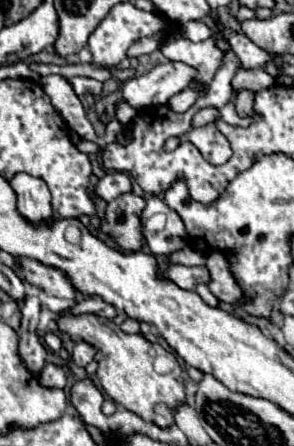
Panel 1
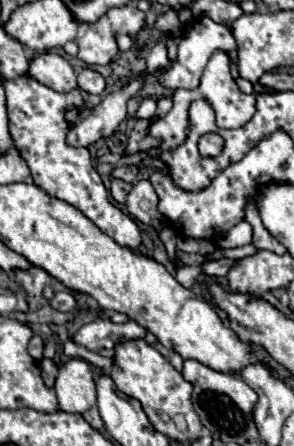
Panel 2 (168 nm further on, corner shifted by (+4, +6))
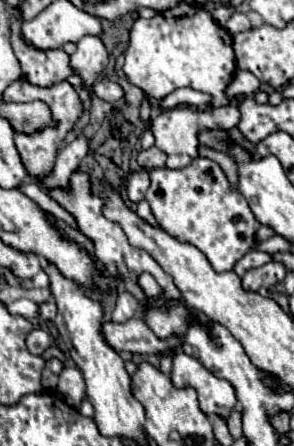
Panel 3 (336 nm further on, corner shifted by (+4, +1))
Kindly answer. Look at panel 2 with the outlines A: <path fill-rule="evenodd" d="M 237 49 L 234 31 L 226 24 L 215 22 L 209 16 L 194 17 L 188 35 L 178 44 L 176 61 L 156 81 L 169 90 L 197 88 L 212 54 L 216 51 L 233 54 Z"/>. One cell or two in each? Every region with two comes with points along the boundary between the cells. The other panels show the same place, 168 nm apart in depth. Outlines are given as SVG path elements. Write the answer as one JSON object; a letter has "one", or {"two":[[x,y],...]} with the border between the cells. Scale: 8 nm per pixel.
{"A":"one"}

